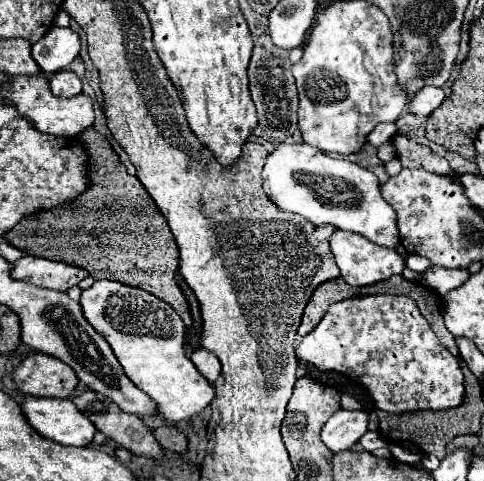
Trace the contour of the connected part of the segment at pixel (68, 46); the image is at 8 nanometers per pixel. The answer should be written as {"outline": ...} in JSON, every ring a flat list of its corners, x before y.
{"outline":[[51,27,43,39,33,45,33,59,45,73,65,69,81,51,81,41,69,27]]}

